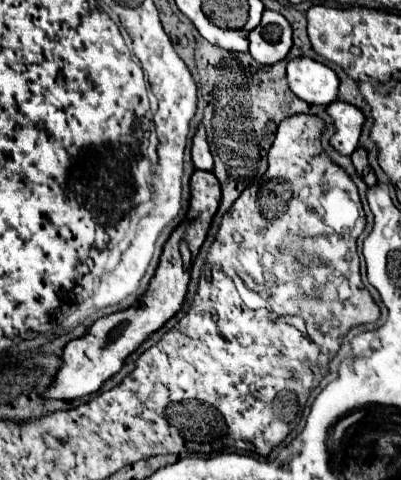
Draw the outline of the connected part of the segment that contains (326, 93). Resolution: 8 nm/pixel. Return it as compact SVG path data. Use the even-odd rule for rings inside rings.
M299 56L287 64L287 82L291 92L307 104L329 106L337 100L337 74L311 58Z

